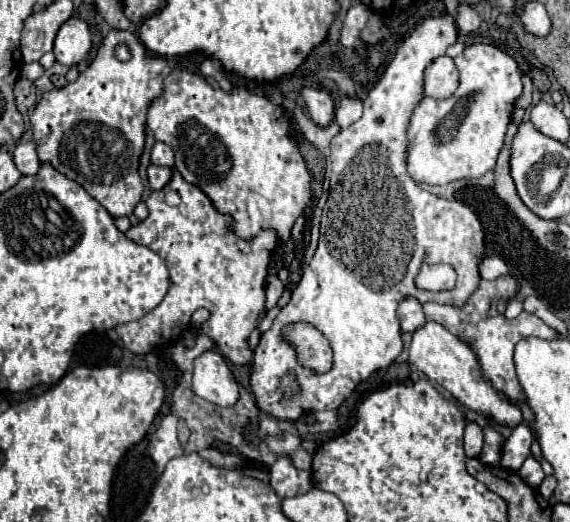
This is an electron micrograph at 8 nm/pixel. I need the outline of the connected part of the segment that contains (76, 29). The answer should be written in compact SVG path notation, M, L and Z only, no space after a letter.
M77 17L65 21L55 37L55 57L61 65L77 65L87 57L91 49L89 25Z

